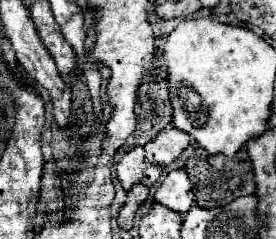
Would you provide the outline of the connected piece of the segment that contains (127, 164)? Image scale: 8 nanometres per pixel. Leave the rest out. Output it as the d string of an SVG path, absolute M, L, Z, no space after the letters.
M136 147L124 155L118 163L118 179L126 191L130 191L136 183L144 183L146 187L154 187L162 175L162 167L150 167L144 159L144 149Z

